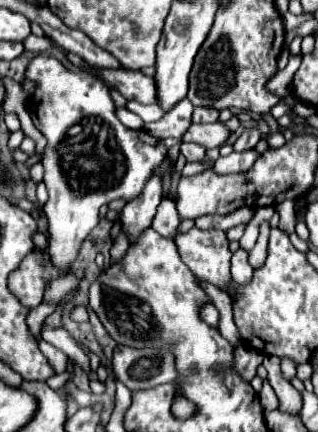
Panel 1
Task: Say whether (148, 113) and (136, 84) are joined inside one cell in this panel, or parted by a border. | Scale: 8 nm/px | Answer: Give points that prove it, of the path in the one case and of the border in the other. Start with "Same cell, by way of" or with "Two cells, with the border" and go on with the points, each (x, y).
Two cells, with the border (128, 101), (136, 100), (142, 103), (143, 105), (153, 105), (156, 103)

